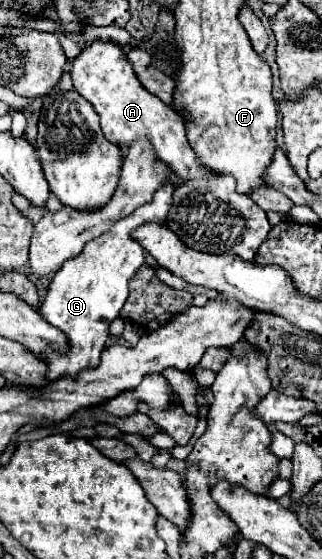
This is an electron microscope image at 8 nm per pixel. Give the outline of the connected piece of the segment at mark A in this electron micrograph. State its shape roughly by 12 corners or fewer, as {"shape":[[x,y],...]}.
{"shape":[[121,44],[71,62],[109,142],[147,138],[183,180],[213,178],[183,118],[135,78]]}

